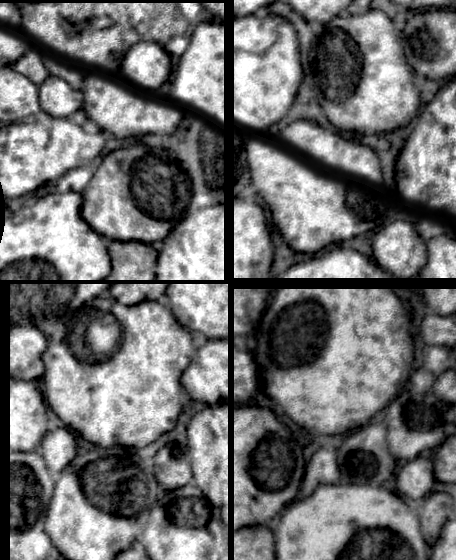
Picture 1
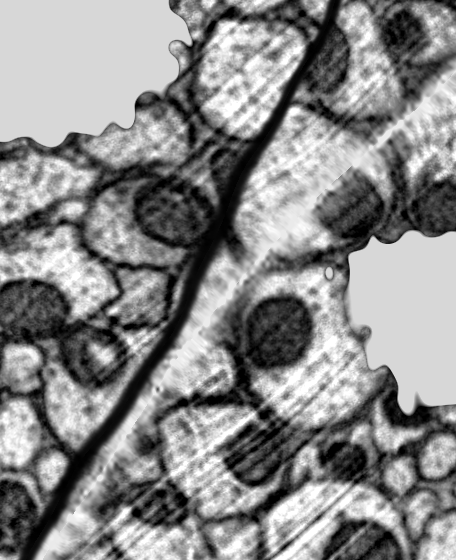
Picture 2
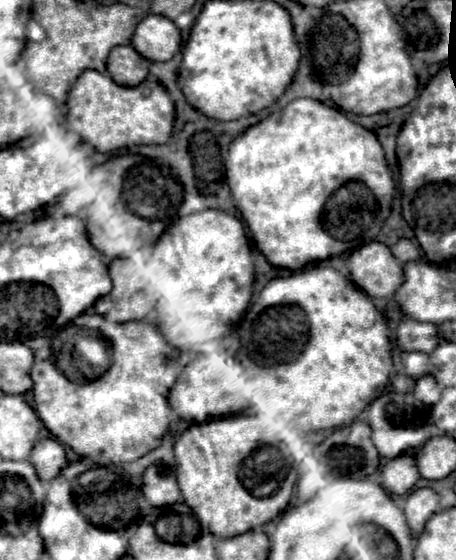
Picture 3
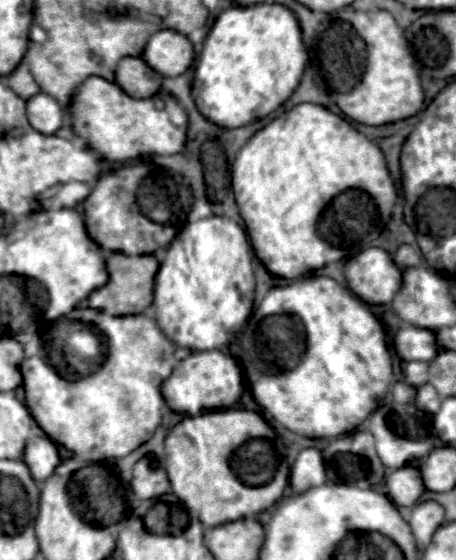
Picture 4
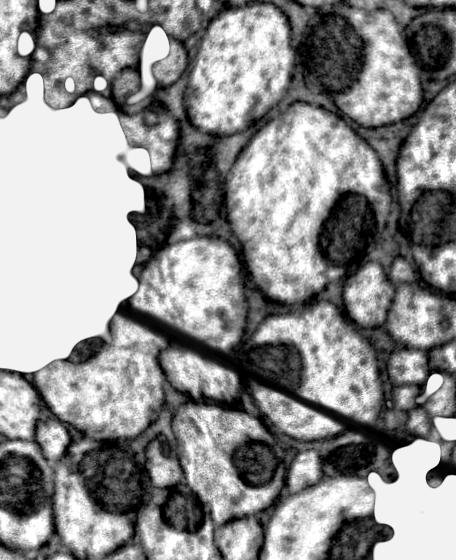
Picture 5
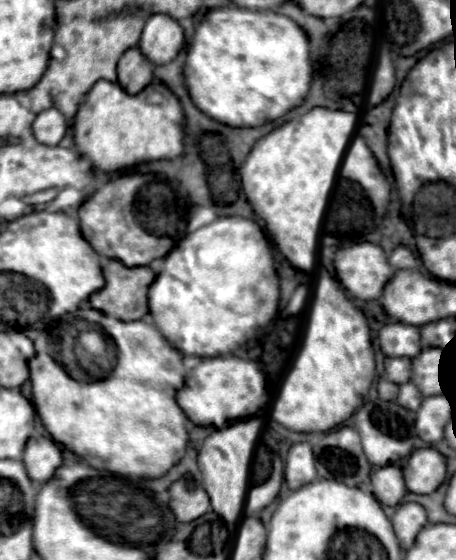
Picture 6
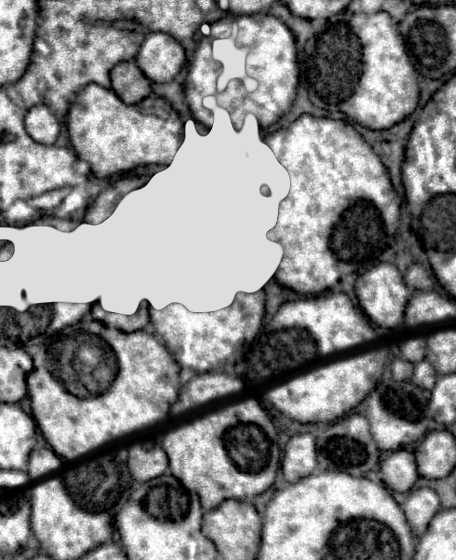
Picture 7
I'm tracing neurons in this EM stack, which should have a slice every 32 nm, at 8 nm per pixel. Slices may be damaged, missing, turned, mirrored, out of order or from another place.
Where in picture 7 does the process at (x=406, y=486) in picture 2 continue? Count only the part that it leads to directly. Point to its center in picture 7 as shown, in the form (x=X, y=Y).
(x=399, y=471)

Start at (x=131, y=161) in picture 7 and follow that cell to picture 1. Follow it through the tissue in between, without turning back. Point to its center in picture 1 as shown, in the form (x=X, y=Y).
(x=122, y=102)

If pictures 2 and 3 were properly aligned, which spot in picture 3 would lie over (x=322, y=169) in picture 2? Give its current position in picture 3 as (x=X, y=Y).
(x=328, y=162)

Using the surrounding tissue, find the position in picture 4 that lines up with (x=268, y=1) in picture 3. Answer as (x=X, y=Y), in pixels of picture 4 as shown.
(x=278, y=4)

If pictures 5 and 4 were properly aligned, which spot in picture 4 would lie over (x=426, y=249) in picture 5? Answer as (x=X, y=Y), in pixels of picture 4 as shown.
(x=432, y=239)

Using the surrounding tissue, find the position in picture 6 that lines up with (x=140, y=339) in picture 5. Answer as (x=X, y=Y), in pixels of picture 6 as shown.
(x=152, y=376)

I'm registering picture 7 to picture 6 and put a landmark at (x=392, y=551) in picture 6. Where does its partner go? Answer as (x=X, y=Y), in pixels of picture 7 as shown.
(x=403, y=538)

